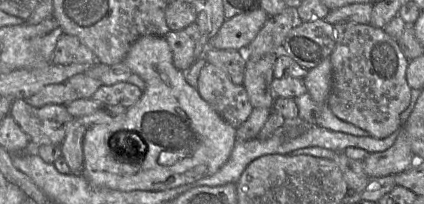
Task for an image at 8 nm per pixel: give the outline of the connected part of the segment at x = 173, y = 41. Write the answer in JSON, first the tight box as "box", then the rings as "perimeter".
{"box":[165,22,200,72],"perimeter":[[[194,22],[179,31],[169,30],[165,39],[172,51],[174,66],[185,72],[195,62],[195,47],[200,38],[197,23]]]}

